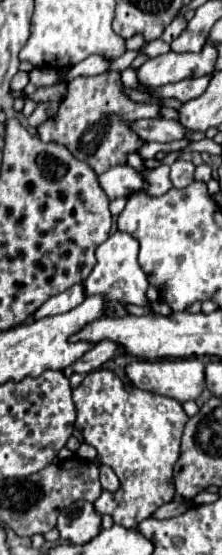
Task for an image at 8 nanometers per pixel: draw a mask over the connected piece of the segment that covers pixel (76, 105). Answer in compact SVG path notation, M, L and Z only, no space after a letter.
M103 73L95 77L77 77L67 83L69 93L61 101L59 113L55 119L47 119L47 123L39 125L39 139L43 143L59 143L65 145L79 161L85 161L97 175L107 171L109 167L123 165L125 155L137 151L143 143L131 129L129 123L141 117L159 117L159 105L143 105L133 103L123 95L123 85L119 73Z

